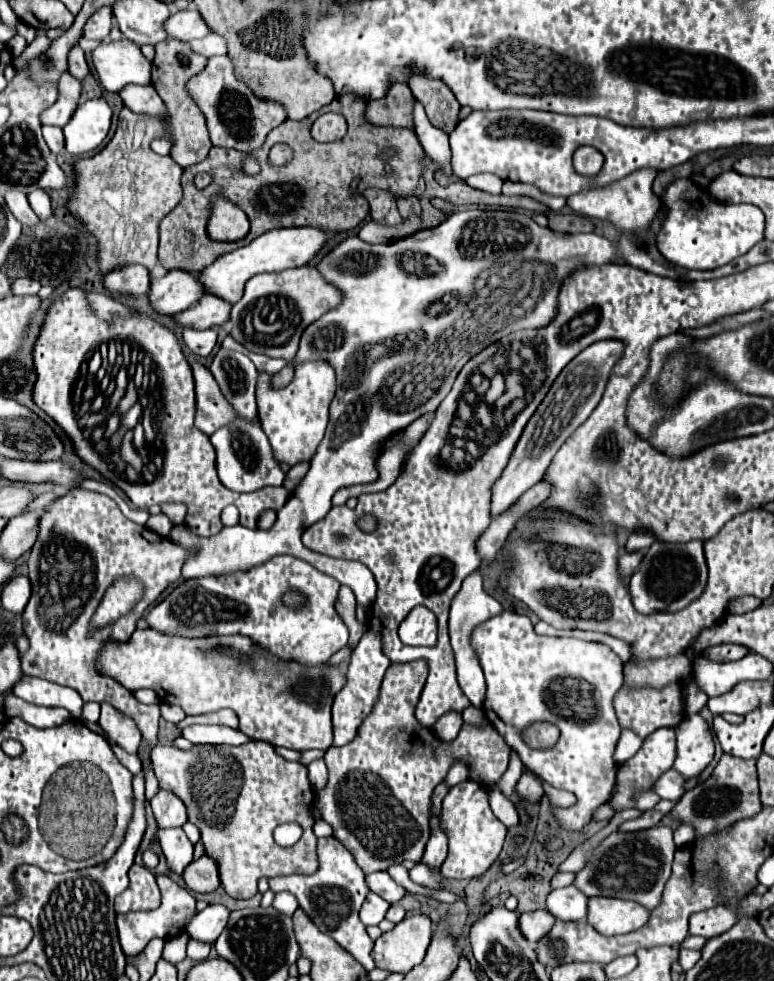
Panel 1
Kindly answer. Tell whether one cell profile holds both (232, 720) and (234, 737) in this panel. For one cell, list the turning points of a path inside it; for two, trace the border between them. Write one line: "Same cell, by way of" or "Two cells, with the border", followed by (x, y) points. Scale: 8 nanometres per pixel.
Two cells, with the border (181, 732), (186, 727), (191, 727), (192, 725), (197, 724), (220, 724), (227, 725), (228, 727), (234, 729), (239, 729)

